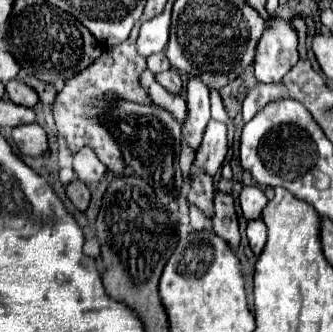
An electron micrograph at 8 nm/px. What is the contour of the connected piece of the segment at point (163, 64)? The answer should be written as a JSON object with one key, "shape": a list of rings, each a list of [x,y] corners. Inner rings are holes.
{"shape":[[[161,52],[161,54],[151,54],[151,56],[147,58],[147,64],[149,64],[149,70],[155,72],[155,74],[159,74],[159,72],[163,72],[163,70],[169,70],[169,60],[165,58],[163,52]]]}

